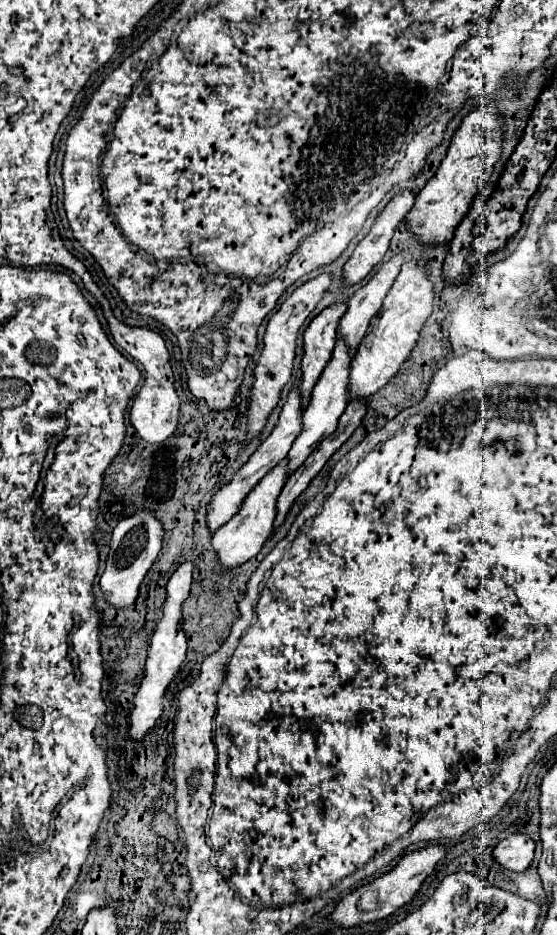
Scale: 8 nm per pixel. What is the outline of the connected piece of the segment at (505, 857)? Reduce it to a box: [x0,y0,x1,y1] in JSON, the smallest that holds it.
[492,833,534,871]

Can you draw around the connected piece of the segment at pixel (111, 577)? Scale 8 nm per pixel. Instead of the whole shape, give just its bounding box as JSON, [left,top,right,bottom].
[100,511,164,609]

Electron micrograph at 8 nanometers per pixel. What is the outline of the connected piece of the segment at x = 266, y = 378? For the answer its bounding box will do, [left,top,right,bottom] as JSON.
[240,273,332,445]

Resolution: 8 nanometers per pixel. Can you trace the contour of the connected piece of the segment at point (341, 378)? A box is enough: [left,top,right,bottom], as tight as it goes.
[286,341,350,477]

